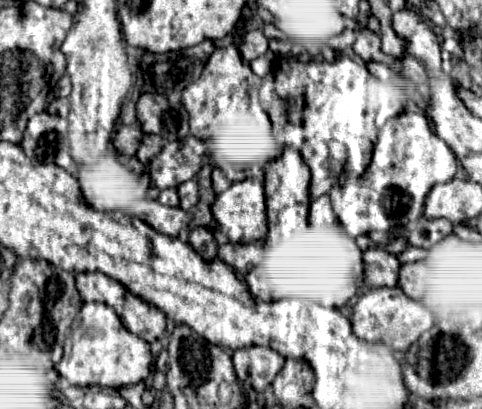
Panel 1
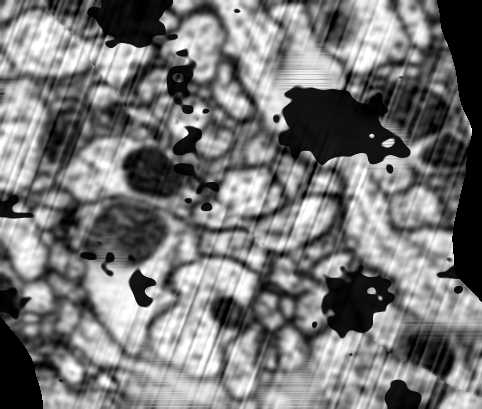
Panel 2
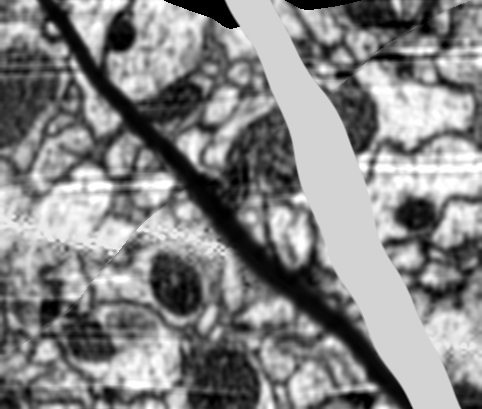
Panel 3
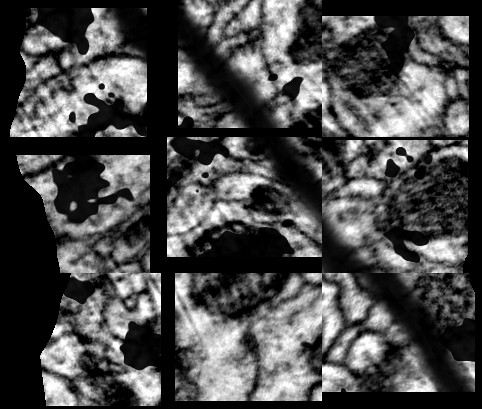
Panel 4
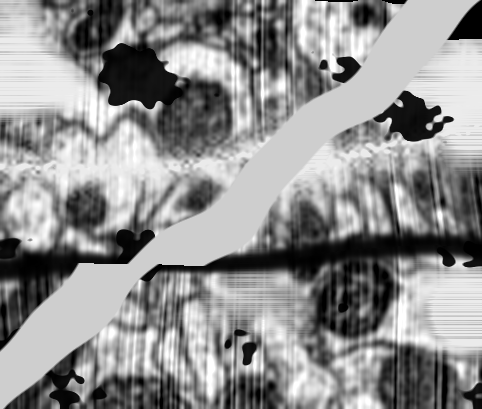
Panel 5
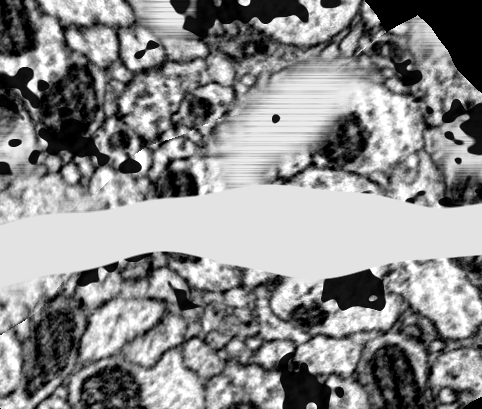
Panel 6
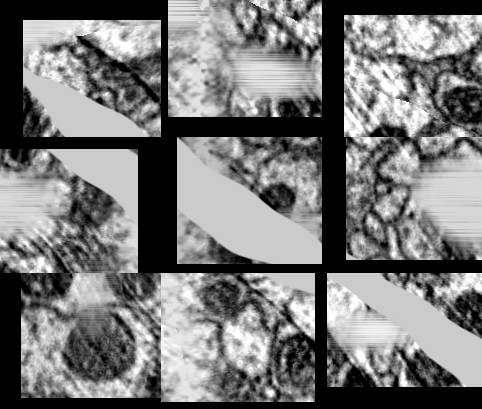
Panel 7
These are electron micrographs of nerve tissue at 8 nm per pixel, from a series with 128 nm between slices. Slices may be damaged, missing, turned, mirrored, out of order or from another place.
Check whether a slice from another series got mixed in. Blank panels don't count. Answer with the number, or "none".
none

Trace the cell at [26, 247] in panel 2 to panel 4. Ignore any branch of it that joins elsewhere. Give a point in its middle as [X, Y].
[69, 262]

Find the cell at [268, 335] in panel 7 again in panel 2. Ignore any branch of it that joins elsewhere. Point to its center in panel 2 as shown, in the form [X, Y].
[298, 223]

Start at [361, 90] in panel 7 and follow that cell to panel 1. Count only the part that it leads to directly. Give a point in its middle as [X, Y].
[410, 160]

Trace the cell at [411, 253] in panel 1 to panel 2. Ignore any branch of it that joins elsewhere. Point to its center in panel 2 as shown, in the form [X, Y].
[287, 304]

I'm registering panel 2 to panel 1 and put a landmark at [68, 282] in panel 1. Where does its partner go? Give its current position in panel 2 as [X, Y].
[282, 4]

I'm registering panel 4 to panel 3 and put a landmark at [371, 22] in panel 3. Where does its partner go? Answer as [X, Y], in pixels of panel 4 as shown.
[99, 361]

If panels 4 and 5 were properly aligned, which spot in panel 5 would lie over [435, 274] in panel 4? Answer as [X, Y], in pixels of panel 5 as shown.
[170, 400]

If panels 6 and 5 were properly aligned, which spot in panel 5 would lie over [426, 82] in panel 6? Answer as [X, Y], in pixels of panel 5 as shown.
[199, 13]

